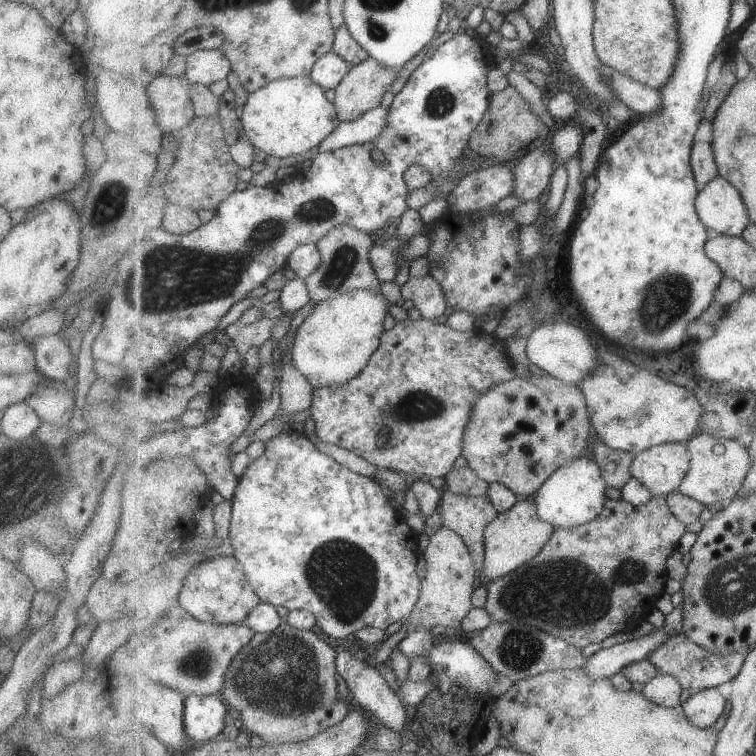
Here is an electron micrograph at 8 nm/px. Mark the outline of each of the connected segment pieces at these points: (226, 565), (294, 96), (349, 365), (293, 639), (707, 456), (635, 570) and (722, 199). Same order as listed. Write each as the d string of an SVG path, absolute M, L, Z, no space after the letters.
M212 554L187 574L180 590L179 601L179 605L188 610L197 620L213 624L245 622L249 613L262 603L260 595L249 584L244 567L234 555Z
M307 76L277 79L261 90L250 91L241 113L248 142L254 149L275 158L299 156L317 148L343 124L337 116L336 103L327 100L325 90Z
M353 290L317 303L300 321L293 345L295 368L315 389L345 384L357 378L381 346L381 336L385 332L383 318L389 315L387 303L391 302L381 292L373 290Z
M286 621L273 632L257 633L233 658L228 673L225 674L225 686L220 695L230 709L240 711L243 728L251 735L262 738L264 743L283 746L289 742L309 742L324 730L343 722L353 712L353 706L349 702L350 694L342 696L337 690L339 682L335 658L338 651L339 645L335 642L325 641L313 631L299 630Z
M705 432L688 442L693 456L691 470L675 492L681 492L706 505L722 506L740 494L743 481L752 469L753 458L750 448L742 446L735 439L715 438Z
M654 496L653 500L651 500L649 504L645 504L645 506L629 504L629 502L623 498L619 500L608 499L608 501L605 502L603 512L597 516L597 520L575 528L556 527L556 533L553 534L548 545L541 550L541 554L537 554L526 566L520 566L511 574L506 574L505 576L501 576L501 578L497 578L495 581L491 581L487 585L489 598L487 604L485 604L485 610L491 614L493 622L523 622L523 624L529 624L529 626L533 626L533 628L545 630L545 632L549 632L549 634L553 634L553 636L557 636L557 638L564 638L571 646L577 646L579 650L589 644L603 642L603 640L607 640L605 638L609 638L609 636L617 634L618 632L627 631L627 626L631 628L635 622L639 622L641 614L637 616L635 606L637 606L639 610L645 610L645 616L647 616L647 612L651 610L651 606L655 606L655 601L659 595L665 592L665 584L667 584L669 579L665 562L667 562L667 558L677 550L681 538L684 537L685 528L685 523L681 522L681 520L673 514L671 506L669 506L669 502L667 502L667 496Z
M721 176L701 189L696 208L701 222L720 235L742 236L751 223L739 190Z

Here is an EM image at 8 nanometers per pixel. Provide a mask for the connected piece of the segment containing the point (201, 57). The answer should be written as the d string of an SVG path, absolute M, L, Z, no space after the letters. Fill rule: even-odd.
M201 49L186 56L187 78L191 82L209 86L225 79L232 70L232 62L222 49Z

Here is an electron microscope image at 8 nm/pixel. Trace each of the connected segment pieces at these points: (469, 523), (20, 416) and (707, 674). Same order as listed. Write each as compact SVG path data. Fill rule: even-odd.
M444 491L439 511L443 516L443 524L451 530L457 531L465 540L469 547L470 553L474 557L476 566L483 568L485 562L485 528L497 518L498 510L488 495L482 497L459 496L453 492Z
M23 400L4 409L1 417L1 435L11 440L25 440L32 436L41 423L36 412L33 412L33 408L29 408Z
M681 632L676 636L671 635L657 650L653 650L647 659L660 668L662 673L676 676L683 688L691 688L693 692L696 692L732 681L741 672L746 654L733 652L733 654L717 656L704 646L697 646L697 643L688 637L688 634Z

